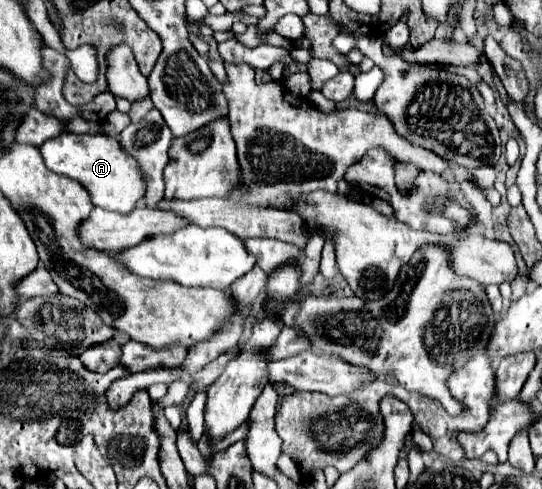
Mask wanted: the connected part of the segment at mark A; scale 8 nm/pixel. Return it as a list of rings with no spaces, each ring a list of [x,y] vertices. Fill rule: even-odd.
[[[62,133],[42,143],[40,153],[50,171],[76,179],[90,193],[96,207],[108,211],[132,211],[146,193],[138,163],[130,155],[124,155],[120,143],[108,135]]]

